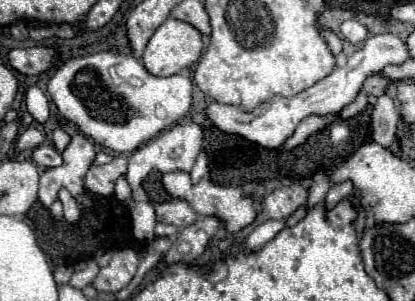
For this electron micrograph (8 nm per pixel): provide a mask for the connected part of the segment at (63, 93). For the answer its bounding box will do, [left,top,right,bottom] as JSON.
[48,51,192,153]

